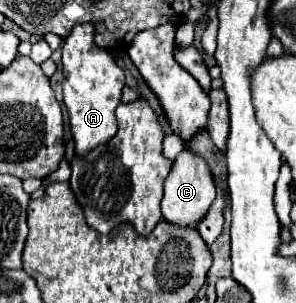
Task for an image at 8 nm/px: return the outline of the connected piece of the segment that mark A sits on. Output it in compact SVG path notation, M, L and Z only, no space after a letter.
M79 23L73 27L71 35L63 39L63 101L69 113L77 157L83 157L97 145L105 145L117 133L115 107L121 103L121 91L125 87L123 69L115 63L109 51L95 45L93 35L93 25Z

